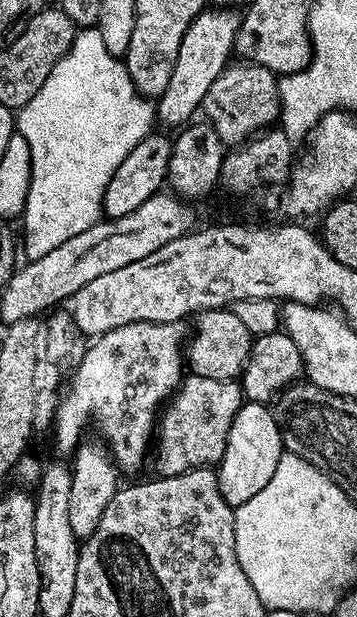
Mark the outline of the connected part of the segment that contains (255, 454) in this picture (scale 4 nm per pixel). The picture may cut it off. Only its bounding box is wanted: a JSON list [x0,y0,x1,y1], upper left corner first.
[216,401,283,508]

